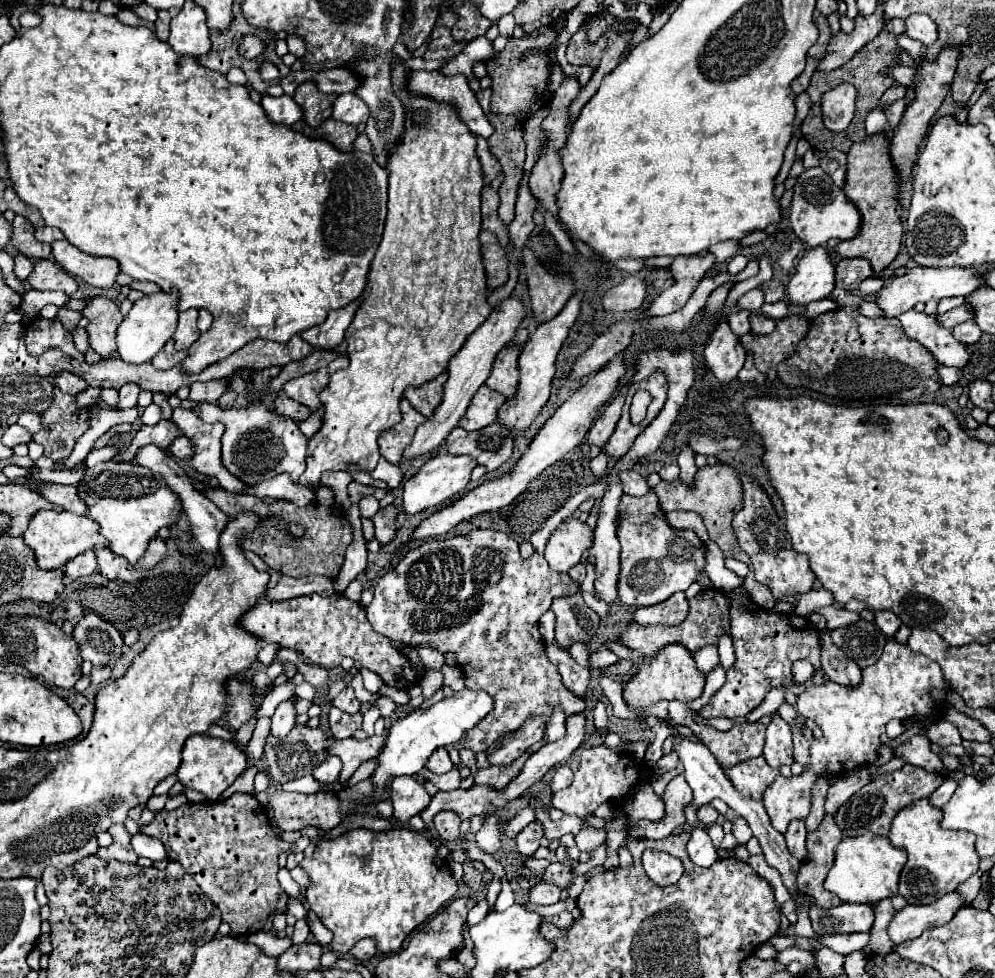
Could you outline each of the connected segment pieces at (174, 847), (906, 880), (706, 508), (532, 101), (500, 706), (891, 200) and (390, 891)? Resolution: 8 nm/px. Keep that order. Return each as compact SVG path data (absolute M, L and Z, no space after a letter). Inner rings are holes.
M233 794L225 802L187 802L175 810L161 810L155 814L155 820L151 824L143 826L143 832L147 836L159 838L165 844L169 860L177 860L183 864L183 868L187 868L203 892L211 896L215 904L219 904L223 922L227 922L235 934L255 934L277 914L279 900L283 896L283 890L277 882L279 854L293 852L295 844L283 842L271 830L265 806L261 806L255 796Z
M923 798L903 808L903 812L899 812L891 824L891 844L905 848L909 854L899 878L899 894L905 896L909 904L933 904L977 872L979 860L975 852L975 834L945 830L941 828L941 818L941 808L931 806L929 798Z
M727 464L703 466L695 476L695 486L693 488L687 488L681 480L677 480L673 484L671 482L659 482L653 490L659 496L659 504L661 504L663 512L673 512L673 510L693 510L693 512L697 512L703 518L703 524L709 532L709 538L721 548L723 556L737 558L737 560L745 562L747 566L751 566L749 556L739 548L737 536L731 528L733 514L743 508L743 484L741 484L741 478L737 476L737 472L731 466L727 466Z
M539 28L531 34L525 34L523 38L513 38L511 42L519 42L519 60L513 60L507 50L495 56L491 64L487 64L487 72L493 80L493 98L491 98L491 112L501 114L501 116L517 116L517 120L523 124L535 112L551 102L551 92L549 92L549 78L551 78L551 66L555 64L553 52L555 52L555 42L557 42L557 32L551 28ZM539 48L549 50L551 54L547 60L537 56L535 52Z
M475 530L465 536L453 536L445 540L429 540L421 546L409 550L405 558L375 584L375 598L367 608L367 618L375 632L401 640L413 646L435 646L439 652L455 652L457 662L465 672L465 684L469 688L483 688L491 692L495 700L495 712L481 720L465 736L465 748L473 752L485 752L495 740L521 728L521 724L531 716L551 716L553 706L561 704L565 714L575 714L585 710L585 700L573 696L561 682L561 674L549 662L543 638L539 634L539 618L549 610L553 598L573 596L579 586L569 578L569 574L551 572L549 564L541 554L533 554L523 560L517 550L517 542L503 532L495 530Z
M885 132L867 136L861 142L855 142L851 150L847 152L849 164L847 164L847 184L843 192L851 202L857 204L857 208L863 214L863 228L859 230L859 236L855 240L847 240L837 244L837 252L843 258L855 258L863 256L871 260L871 266L875 274L881 274L899 254L901 250L901 238L903 238L903 224L901 216L895 214L901 206L901 188L899 188L899 176L895 172L891 154L889 154L889 138Z
M357 828L331 842L321 840L313 856L305 858L299 866L311 880L305 890L309 908L335 934L329 948L339 954L347 954L363 938L375 938L383 954L397 952L403 940L427 918L437 914L457 892L457 880L451 874L449 862L439 858L437 846L423 834L405 828L391 828L385 832Z

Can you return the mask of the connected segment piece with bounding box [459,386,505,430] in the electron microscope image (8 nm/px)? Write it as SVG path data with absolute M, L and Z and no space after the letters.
M481 386L473 396L465 416L459 420L459 426L465 430L481 430L497 420L497 410L505 402L499 392L493 392L487 386Z

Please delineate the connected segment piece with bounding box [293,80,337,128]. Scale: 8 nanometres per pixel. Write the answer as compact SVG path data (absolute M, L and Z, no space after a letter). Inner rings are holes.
M313 80L303 82L293 96L293 100L297 100L305 112L305 122L313 128L331 116L331 104L335 98L337 94L323 94Z

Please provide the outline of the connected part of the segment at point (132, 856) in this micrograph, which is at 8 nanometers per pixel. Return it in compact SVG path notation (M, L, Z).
M113 824L107 832L111 834L113 842L111 842L111 846L101 848L97 852L99 858L103 858L103 860L121 860L121 862L137 862L139 856L131 848L131 834L127 832L127 828L123 824Z

